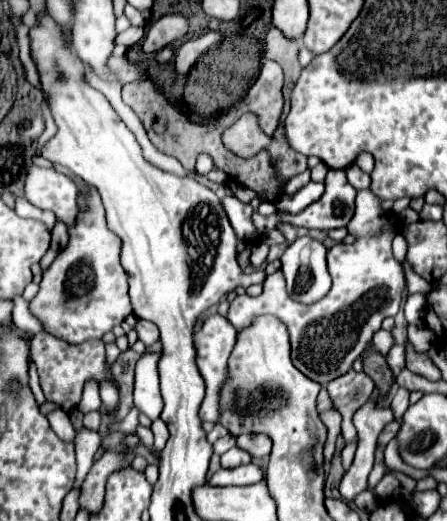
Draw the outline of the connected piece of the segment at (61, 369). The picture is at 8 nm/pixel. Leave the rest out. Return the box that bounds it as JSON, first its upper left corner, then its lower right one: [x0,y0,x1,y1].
[32,333,112,411]

